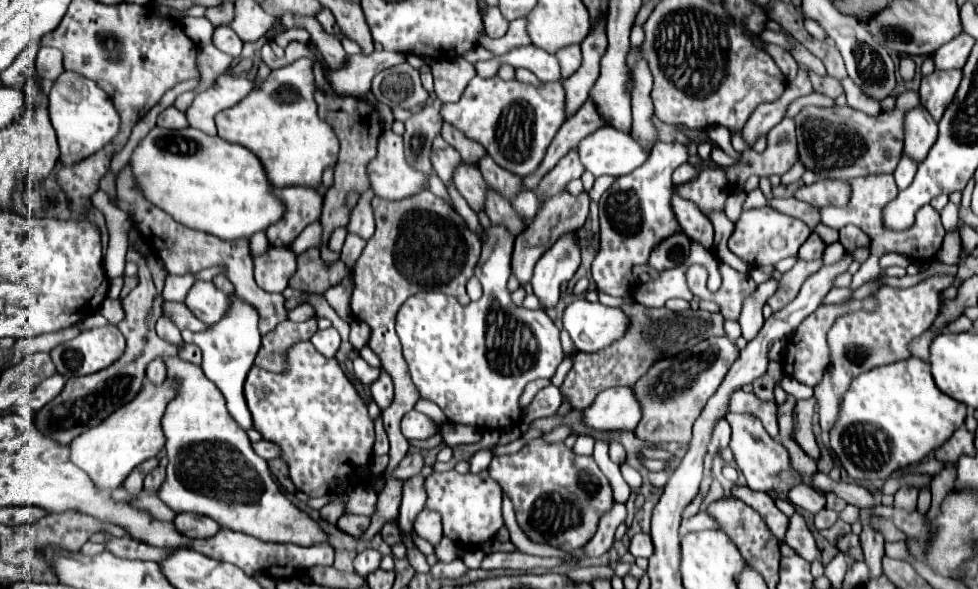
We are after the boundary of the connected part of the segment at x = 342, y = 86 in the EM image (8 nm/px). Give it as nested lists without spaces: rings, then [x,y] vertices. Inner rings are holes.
[[[374,51],[370,55],[348,55],[342,67],[330,69],[326,75],[326,81],[338,95],[356,95],[362,97],[370,91],[374,75],[380,71],[398,65],[404,61],[402,53],[390,53],[390,51]]]

